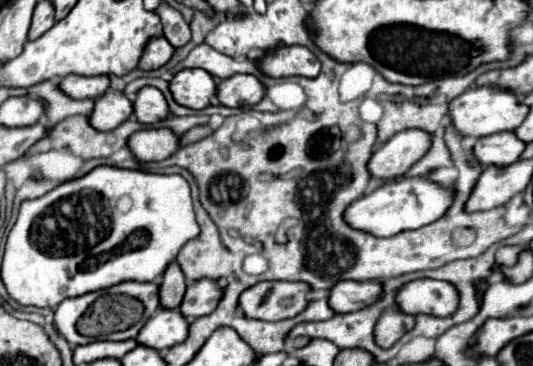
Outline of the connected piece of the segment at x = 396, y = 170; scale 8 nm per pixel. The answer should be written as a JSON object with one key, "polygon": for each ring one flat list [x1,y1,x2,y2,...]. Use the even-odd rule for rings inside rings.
{"polygon":[[407,129,393,135,369,159,369,175,373,179,393,181,403,177,413,163,417,163,429,149,431,137,421,129]]}

